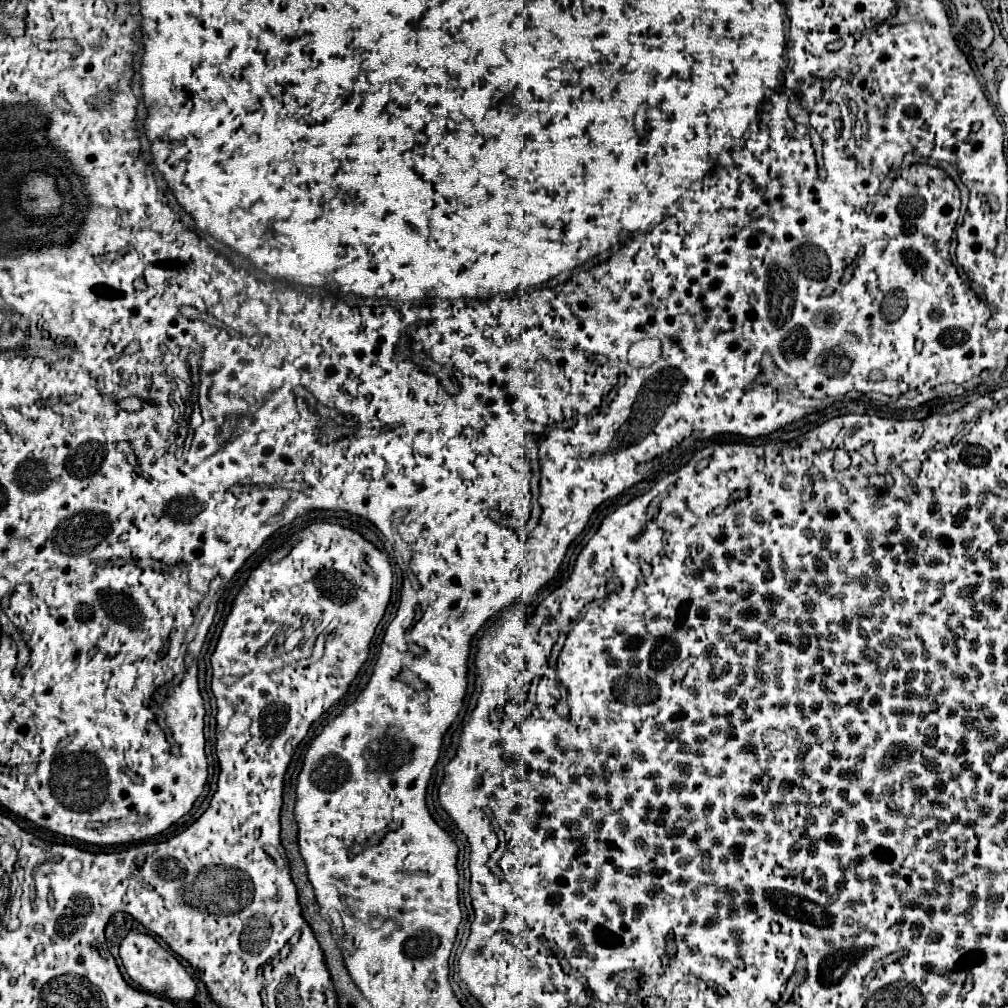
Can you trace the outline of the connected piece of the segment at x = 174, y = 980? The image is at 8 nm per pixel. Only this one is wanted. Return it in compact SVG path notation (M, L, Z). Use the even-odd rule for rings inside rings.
M129 932L121 942L119 956L129 978L143 990L159 996L165 994L171 1000L181 1000L181 998L189 1000L195 996L195 990L197 990L195 980L187 974L187 970L179 964L179 960L169 950L165 950L153 936L141 934L141 932Z

